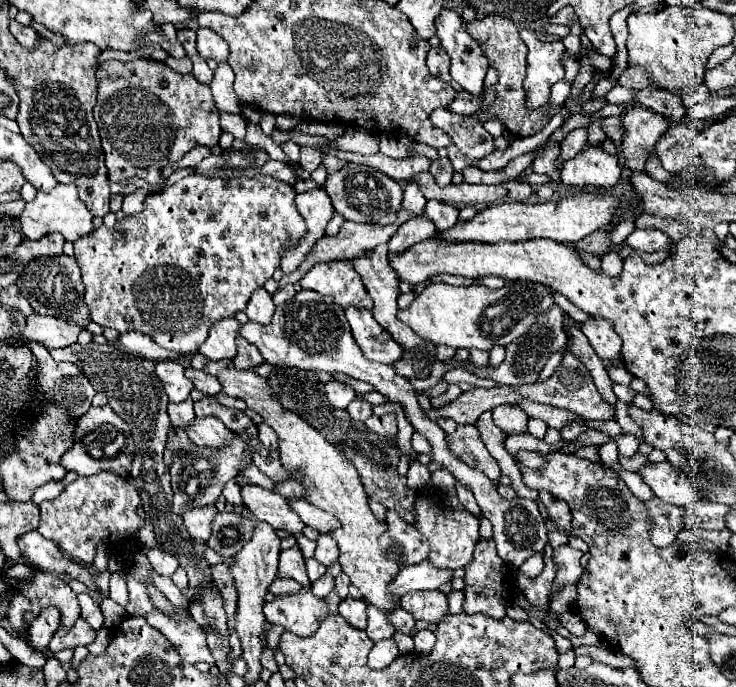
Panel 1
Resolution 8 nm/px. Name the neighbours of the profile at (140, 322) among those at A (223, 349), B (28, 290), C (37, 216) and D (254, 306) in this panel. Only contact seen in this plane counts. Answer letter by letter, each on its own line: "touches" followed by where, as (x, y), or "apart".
A: touches (210, 328)
B: touches (84, 287)
C: touches (83, 235)
D: touches (250, 296)

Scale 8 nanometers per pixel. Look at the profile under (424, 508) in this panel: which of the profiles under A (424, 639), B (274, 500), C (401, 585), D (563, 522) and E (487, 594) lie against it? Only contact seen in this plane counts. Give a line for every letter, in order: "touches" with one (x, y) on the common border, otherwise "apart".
A: apart
B: apart
C: touches (437, 567)
D: apart
E: touches (473, 553)

